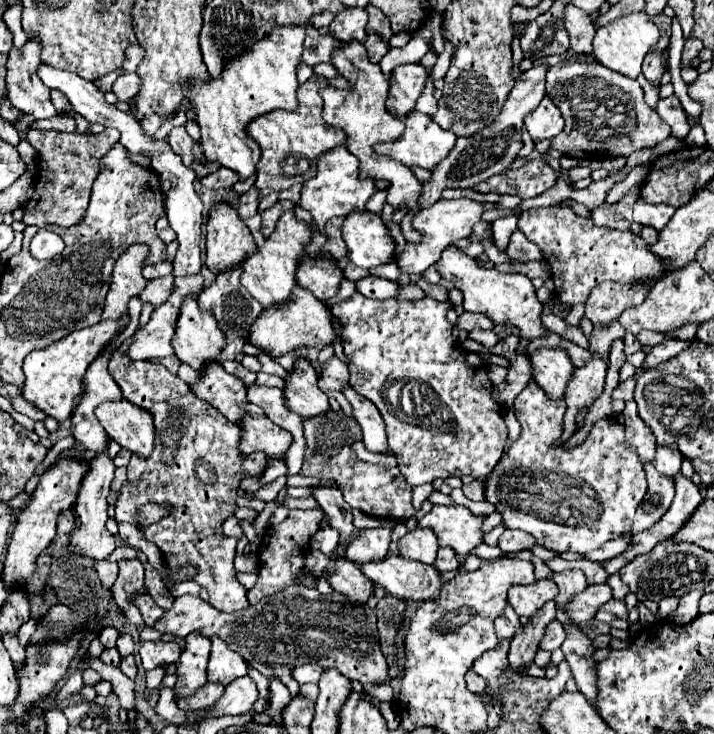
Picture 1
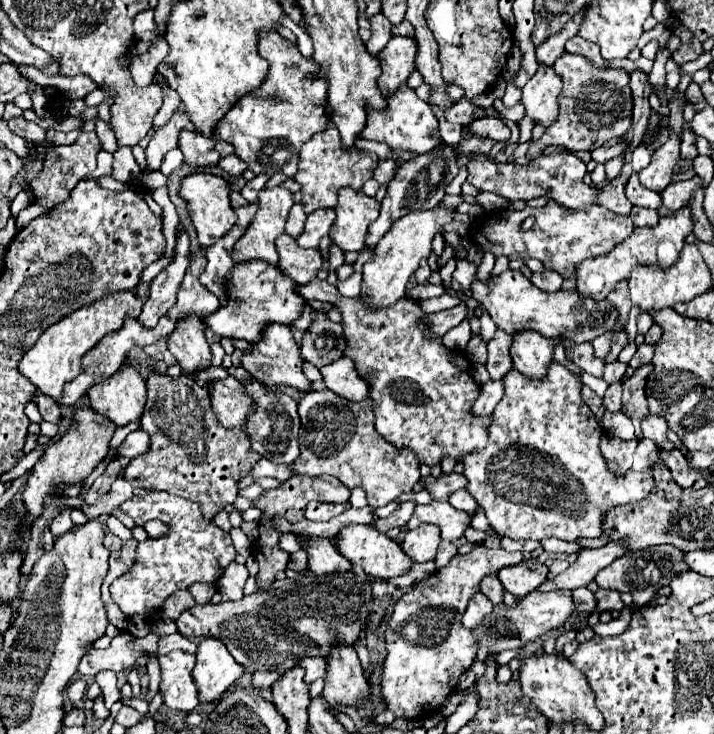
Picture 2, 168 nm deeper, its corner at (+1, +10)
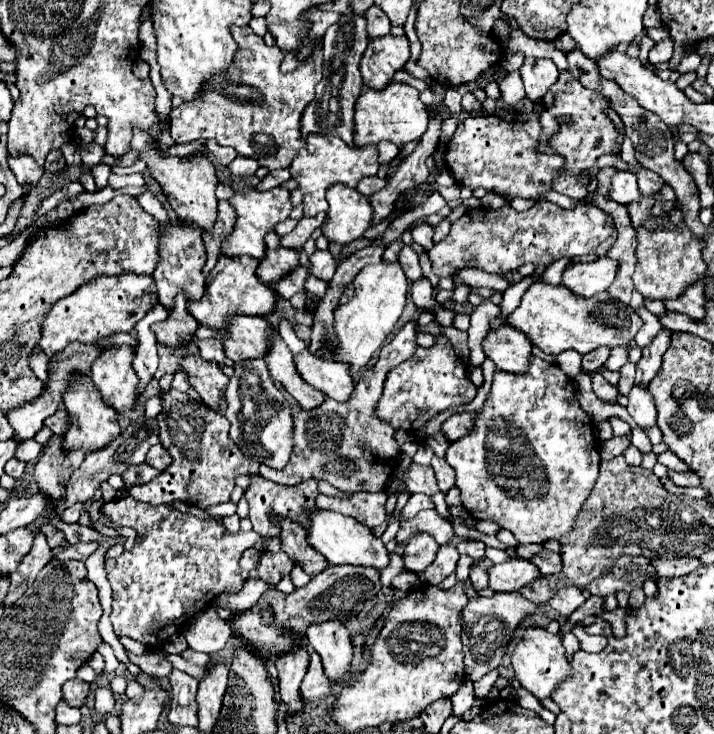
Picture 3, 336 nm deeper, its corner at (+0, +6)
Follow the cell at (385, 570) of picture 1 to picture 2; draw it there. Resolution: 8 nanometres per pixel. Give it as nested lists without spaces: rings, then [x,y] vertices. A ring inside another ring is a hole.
[[[351,524],[351,526],[345,526],[339,530],[337,534],[339,538],[339,544],[337,544],[337,550],[355,566],[361,566],[369,576],[375,576],[375,578],[383,578],[383,580],[391,580],[391,578],[397,578],[405,572],[411,570],[411,566],[415,564],[405,552],[403,548],[391,540],[389,536],[377,532],[375,528],[371,526],[365,526],[365,524]]]

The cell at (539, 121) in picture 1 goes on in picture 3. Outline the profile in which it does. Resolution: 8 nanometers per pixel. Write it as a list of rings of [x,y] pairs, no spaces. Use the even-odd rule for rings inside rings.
[[[526,58],[524,66],[520,68],[520,76],[526,88],[526,98],[532,102],[544,98],[550,86],[558,80],[558,68],[552,60],[544,58]]]

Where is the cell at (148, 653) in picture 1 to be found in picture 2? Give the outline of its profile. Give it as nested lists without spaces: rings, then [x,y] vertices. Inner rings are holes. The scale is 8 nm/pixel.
[[[171,634],[171,636],[161,636],[159,638],[159,648],[155,654],[143,654],[143,656],[163,656],[167,652],[173,652],[173,650],[185,650],[185,652],[195,652],[197,650],[197,644],[187,640],[185,636],[179,636],[179,634]]]

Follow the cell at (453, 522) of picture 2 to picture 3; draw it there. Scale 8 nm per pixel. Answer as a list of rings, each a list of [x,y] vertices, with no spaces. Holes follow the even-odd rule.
[[[422,510],[412,520],[400,520],[400,530],[396,534],[396,542],[404,544],[410,536],[418,532],[428,532],[436,538],[438,544],[448,544],[448,540],[454,536],[452,524],[446,522],[436,514],[436,510]]]

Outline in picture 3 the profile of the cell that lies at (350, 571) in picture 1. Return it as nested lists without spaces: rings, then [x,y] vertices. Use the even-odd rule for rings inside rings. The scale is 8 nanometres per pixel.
[[[278,518],[278,520],[282,528],[280,532],[282,550],[290,556],[290,560],[310,576],[316,576],[318,572],[322,572],[328,566],[328,562],[320,552],[312,550],[312,546],[306,542],[304,528],[288,518]]]

